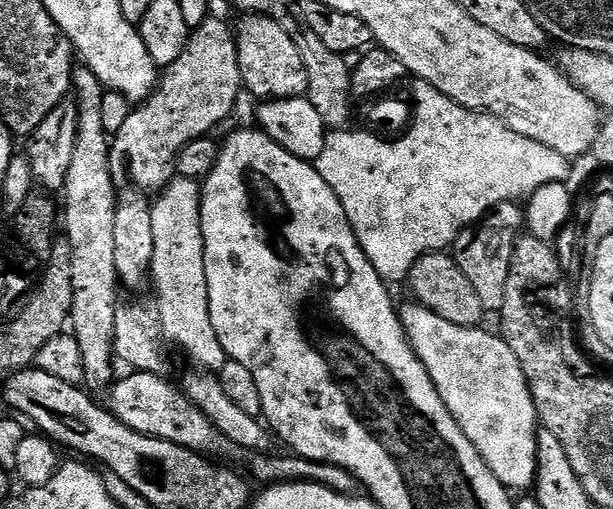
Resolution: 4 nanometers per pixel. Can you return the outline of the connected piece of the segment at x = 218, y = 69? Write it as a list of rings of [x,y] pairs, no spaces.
[[[205,18],[201,22],[205,23],[191,32],[182,57],[163,68],[151,97],[131,111],[126,121],[122,121],[122,129],[115,131],[110,143],[110,169],[117,184],[124,185],[131,180],[141,189],[163,192],[177,178],[176,162],[184,147],[214,132],[235,109],[244,87],[238,35],[233,24],[231,27],[224,19],[212,18]]]

